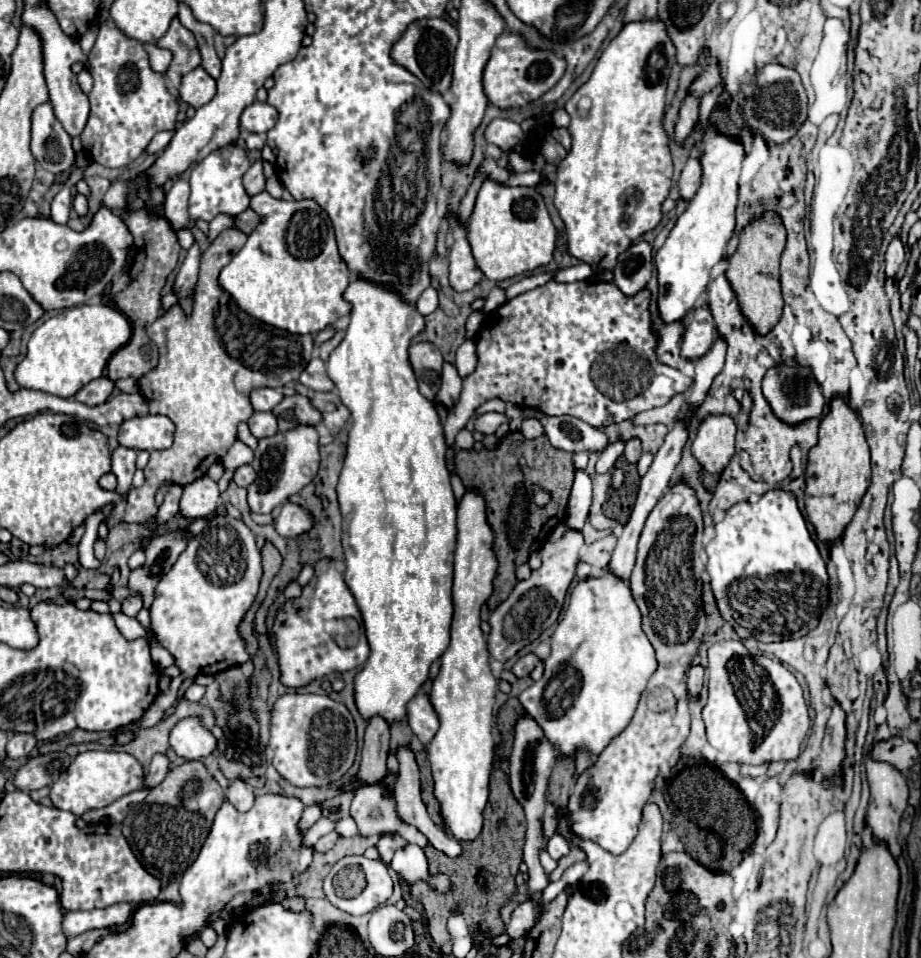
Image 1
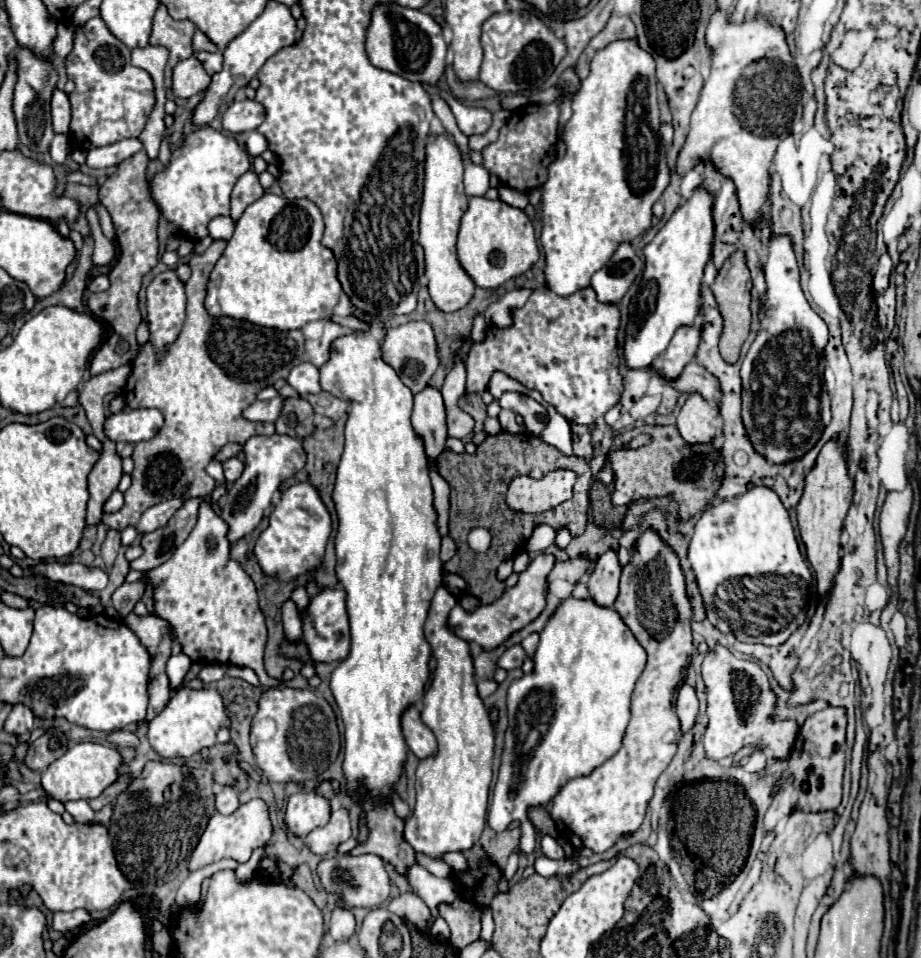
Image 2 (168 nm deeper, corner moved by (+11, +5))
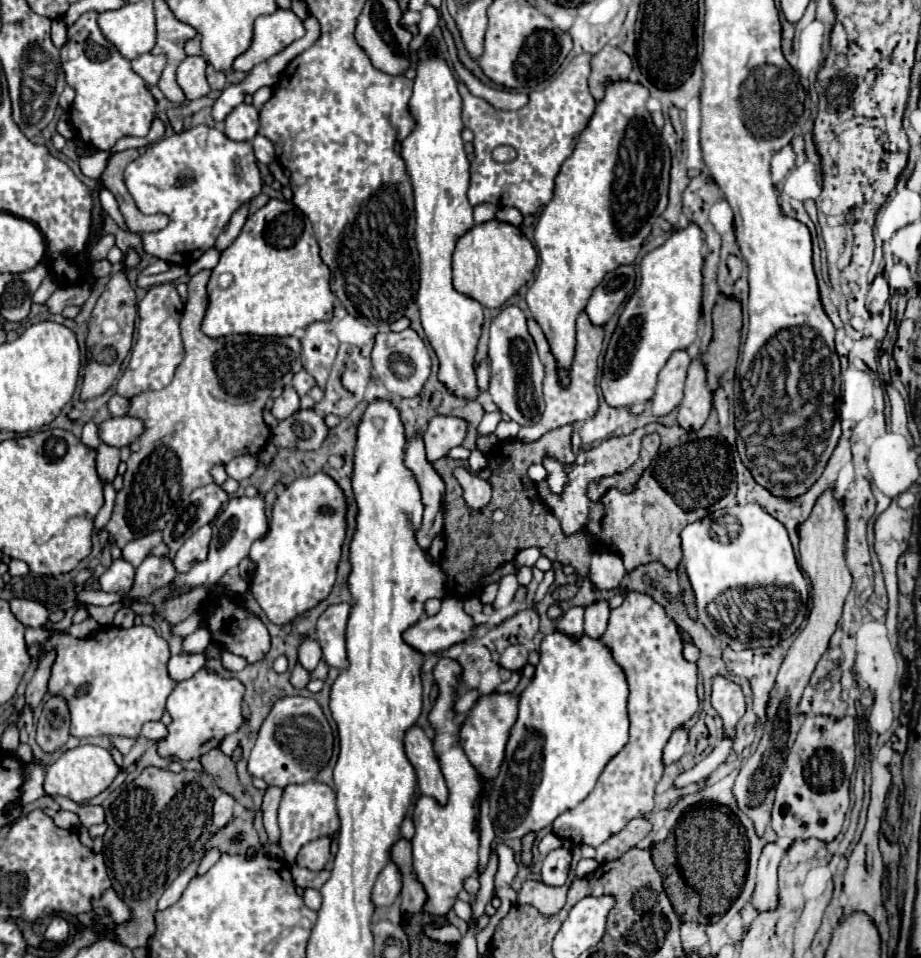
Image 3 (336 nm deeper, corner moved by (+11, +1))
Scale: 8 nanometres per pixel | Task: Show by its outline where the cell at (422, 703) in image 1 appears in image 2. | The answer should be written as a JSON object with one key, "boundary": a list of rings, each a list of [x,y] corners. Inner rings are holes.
{"boundary":[[[410,706],[402,716],[402,732],[408,748],[416,754],[416,758],[428,758],[436,754],[436,738],[432,730],[422,722],[416,706]]]}

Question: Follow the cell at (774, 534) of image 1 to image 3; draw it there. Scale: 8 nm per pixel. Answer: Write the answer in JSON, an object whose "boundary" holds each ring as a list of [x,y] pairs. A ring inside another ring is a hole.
{"boundary":[[[758,502],[718,510],[694,524],[686,526],[680,534],[682,552],[688,578],[696,596],[698,618],[712,632],[712,604],[728,592],[736,592],[728,604],[732,604],[732,632],[728,632],[728,646],[732,650],[746,650],[760,640],[768,640],[768,646],[778,646],[792,636],[806,618],[808,612],[808,580],[796,564],[796,556],[782,522],[770,516]],[[726,516],[736,516],[740,532]],[[720,528],[730,528],[730,536],[722,538]]]}

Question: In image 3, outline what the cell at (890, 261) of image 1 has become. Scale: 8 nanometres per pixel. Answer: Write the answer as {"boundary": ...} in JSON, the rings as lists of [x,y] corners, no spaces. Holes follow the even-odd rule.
{"boundary":[[[878,274],[872,282],[868,296],[866,296],[866,308],[870,310],[870,314],[878,314],[884,308],[884,304],[888,302],[888,298],[890,298],[888,282],[886,282],[884,274]]]}

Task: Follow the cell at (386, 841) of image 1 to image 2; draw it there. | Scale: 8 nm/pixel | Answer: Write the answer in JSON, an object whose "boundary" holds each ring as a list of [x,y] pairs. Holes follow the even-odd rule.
{"boundary":[[[438,588],[424,634],[432,646],[432,654],[438,660],[434,680],[424,694],[422,720],[434,732],[438,740],[436,756],[424,758],[416,770],[416,808],[412,822],[406,822],[404,838],[420,854],[434,860],[442,860],[446,852],[464,852],[478,844],[486,826],[488,788],[492,780],[492,756],[494,756],[494,730],[488,712],[476,692],[474,666],[468,642],[450,632],[446,620],[456,600],[446,590]]]}

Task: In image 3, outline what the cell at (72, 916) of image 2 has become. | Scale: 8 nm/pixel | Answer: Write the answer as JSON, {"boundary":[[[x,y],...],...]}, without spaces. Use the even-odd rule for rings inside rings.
{"boundary":[[[56,916],[50,920],[46,932],[44,932],[44,938],[46,940],[54,940],[54,942],[60,942],[60,940],[66,940],[68,938],[68,932],[70,932],[70,926],[64,918]]]}

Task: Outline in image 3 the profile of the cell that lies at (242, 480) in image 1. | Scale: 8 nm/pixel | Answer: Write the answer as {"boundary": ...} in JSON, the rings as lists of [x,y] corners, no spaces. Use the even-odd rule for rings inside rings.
{"boundary":[[[250,454],[248,456],[236,456],[234,460],[230,460],[226,464],[226,474],[240,482],[240,480],[252,476],[256,468],[258,468],[258,462],[254,456],[250,456]]]}

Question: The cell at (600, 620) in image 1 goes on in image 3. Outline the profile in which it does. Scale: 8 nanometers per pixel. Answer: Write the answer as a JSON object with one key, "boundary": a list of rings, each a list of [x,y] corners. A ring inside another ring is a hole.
{"boundary":[[[560,630],[544,636],[540,662],[532,682],[520,694],[518,718],[510,730],[506,754],[490,798],[490,818],[496,836],[508,840],[542,830],[592,792],[604,766],[628,742],[628,692],[624,668],[614,660],[612,650],[600,638],[590,638],[588,634],[574,638]]]}

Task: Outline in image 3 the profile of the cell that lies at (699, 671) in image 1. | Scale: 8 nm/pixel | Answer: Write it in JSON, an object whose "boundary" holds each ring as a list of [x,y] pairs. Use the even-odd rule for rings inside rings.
{"boundary":[[[682,724],[682,726],[678,726],[678,728],[672,732],[672,736],[670,736],[670,740],[668,740],[666,748],[664,748],[664,764],[666,764],[666,766],[672,764],[672,762],[676,762],[676,760],[680,760],[680,756],[686,752],[688,734],[690,734],[688,724]]]}

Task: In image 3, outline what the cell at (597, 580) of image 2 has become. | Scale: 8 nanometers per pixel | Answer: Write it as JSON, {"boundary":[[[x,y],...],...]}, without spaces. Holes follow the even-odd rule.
{"boundary":[[[596,600],[586,606],[586,620],[584,620],[584,632],[592,638],[602,636],[604,628],[608,624],[610,616],[610,604],[608,600]]]}

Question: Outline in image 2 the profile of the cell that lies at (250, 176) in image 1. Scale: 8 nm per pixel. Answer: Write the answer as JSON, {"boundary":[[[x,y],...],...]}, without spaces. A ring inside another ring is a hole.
{"boundary":[[[248,170],[246,174],[242,174],[242,176],[238,178],[234,190],[232,190],[230,218],[236,222],[236,220],[244,214],[246,206],[250,206],[252,202],[256,202],[262,194],[264,194],[264,188],[262,188],[260,182],[258,182],[258,174],[252,172],[252,170]]]}

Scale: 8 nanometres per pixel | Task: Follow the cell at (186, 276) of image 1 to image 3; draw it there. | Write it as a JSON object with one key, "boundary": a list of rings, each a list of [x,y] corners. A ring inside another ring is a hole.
{"boundary":[[[172,282],[152,286],[146,296],[138,304],[140,326],[138,326],[138,340],[134,344],[134,352],[126,372],[118,382],[118,394],[124,398],[132,398],[144,390],[160,390],[170,384],[174,370],[178,368],[180,360],[184,358],[182,338],[180,338],[180,320],[184,312],[184,302],[176,292]]]}

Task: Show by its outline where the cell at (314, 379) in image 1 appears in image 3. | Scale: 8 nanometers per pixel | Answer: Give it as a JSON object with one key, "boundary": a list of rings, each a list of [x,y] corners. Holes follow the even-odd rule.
{"boundary":[[[306,370],[296,372],[296,376],[294,376],[294,380],[292,380],[292,388],[298,392],[298,396],[308,394],[308,390],[310,390],[314,384],[316,384],[316,382],[314,382],[314,378],[312,378]]]}

